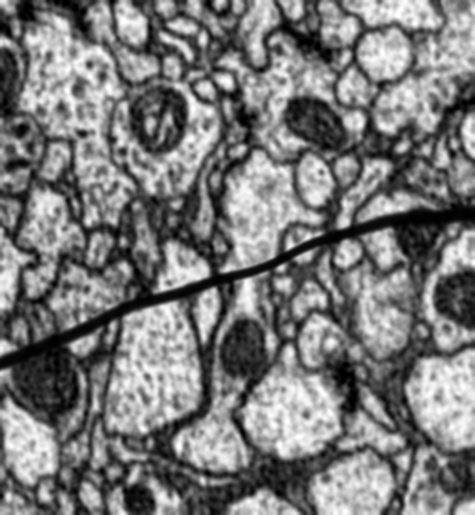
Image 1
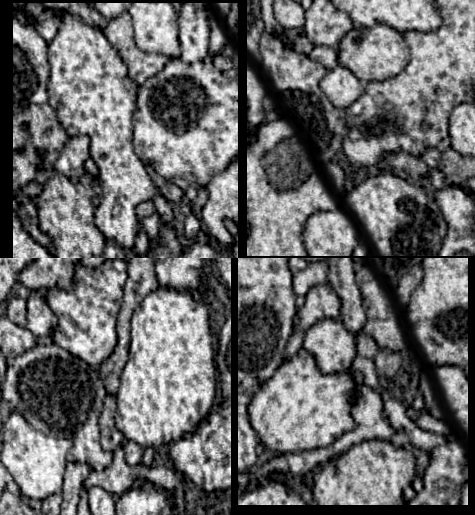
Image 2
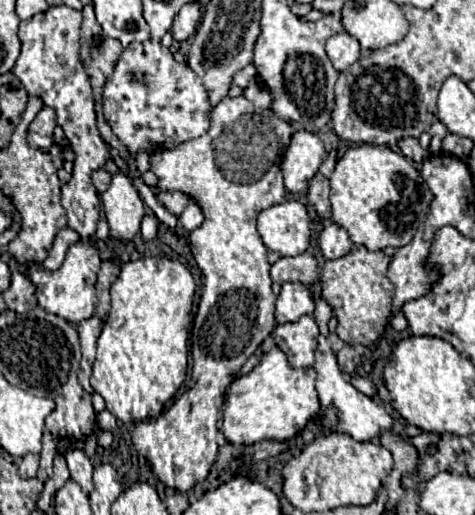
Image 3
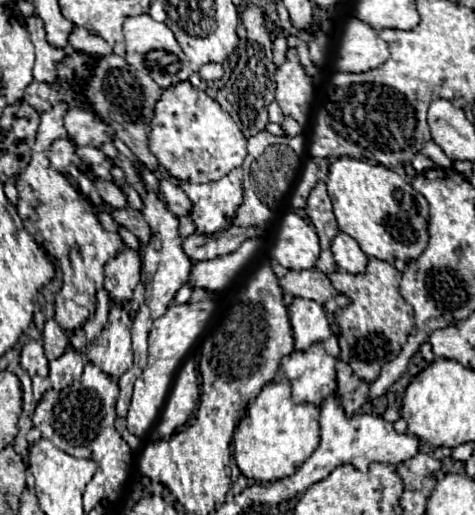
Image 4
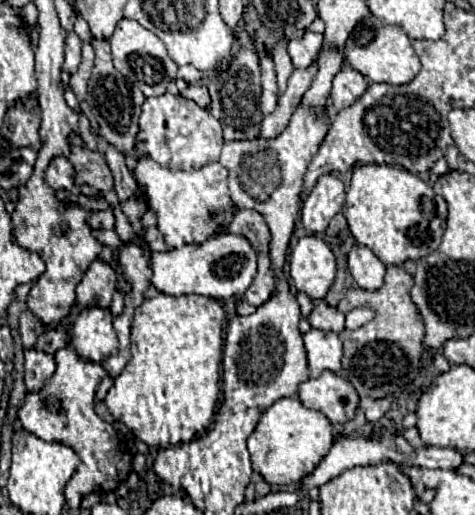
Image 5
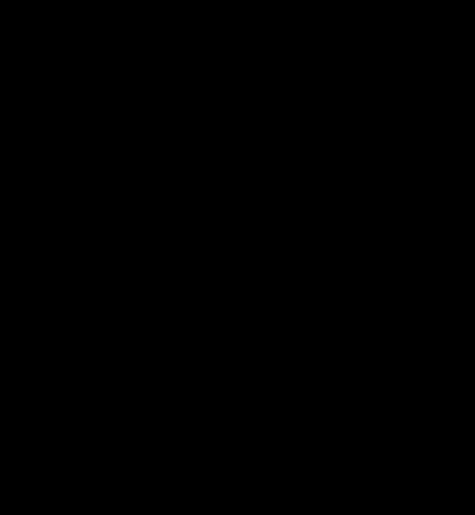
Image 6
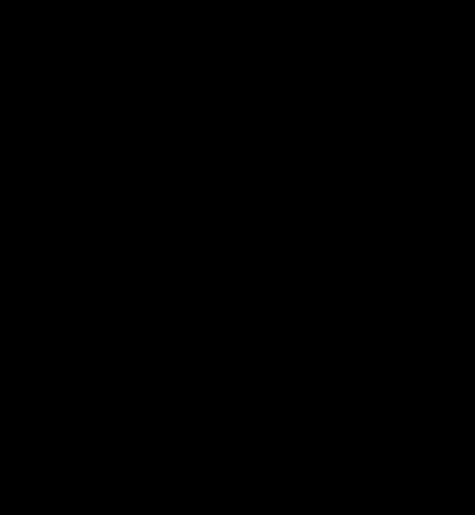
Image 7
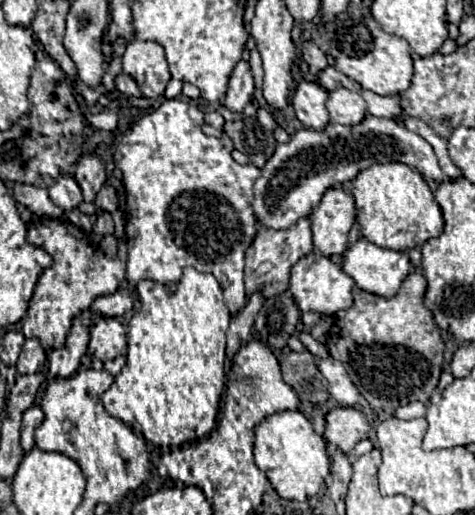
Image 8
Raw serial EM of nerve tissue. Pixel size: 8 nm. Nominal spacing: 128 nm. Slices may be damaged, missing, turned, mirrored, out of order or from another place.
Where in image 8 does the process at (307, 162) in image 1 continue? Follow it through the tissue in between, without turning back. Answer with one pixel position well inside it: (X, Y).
(332, 220)

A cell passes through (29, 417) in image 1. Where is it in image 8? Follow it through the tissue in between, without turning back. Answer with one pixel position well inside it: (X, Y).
(49, 487)

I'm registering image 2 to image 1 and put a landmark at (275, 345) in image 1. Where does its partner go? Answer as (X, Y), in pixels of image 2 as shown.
(284, 338)

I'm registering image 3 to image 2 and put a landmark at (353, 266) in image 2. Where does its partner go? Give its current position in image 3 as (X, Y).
(321, 259)

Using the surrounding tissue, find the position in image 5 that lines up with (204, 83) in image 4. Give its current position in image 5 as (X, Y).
(185, 77)

